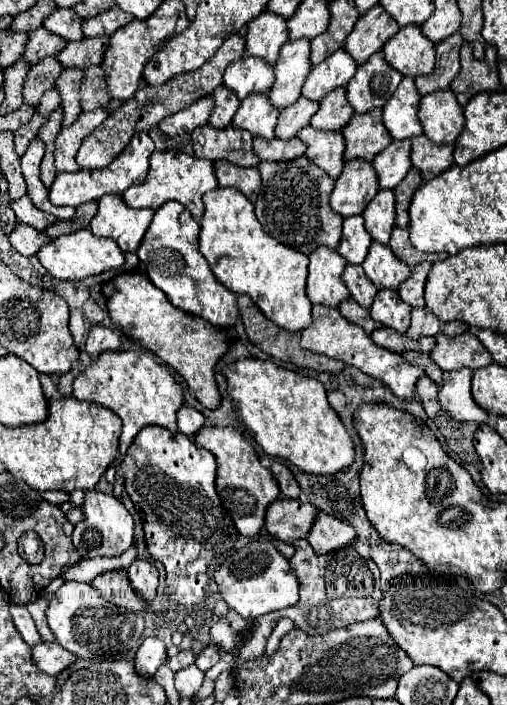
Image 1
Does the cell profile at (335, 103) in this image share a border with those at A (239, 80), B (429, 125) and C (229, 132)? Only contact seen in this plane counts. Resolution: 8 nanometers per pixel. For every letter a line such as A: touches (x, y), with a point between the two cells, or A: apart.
A: apart
B: apart
C: apart

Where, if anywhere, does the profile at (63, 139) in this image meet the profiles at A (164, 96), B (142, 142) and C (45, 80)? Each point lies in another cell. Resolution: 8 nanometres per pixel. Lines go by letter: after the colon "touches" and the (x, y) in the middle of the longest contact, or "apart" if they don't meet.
A: touches (86, 138)
B: touches (69, 171)
C: apart

